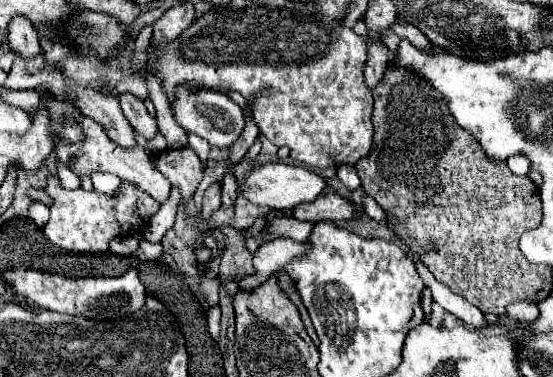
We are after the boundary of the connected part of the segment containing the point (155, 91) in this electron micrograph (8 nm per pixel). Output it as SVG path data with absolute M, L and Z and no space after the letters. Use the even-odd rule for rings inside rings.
M156 76L146 78L150 100L153 102L157 114L157 125L164 134L170 150L180 150L188 146L188 134L178 126L166 95L162 92L162 80Z

